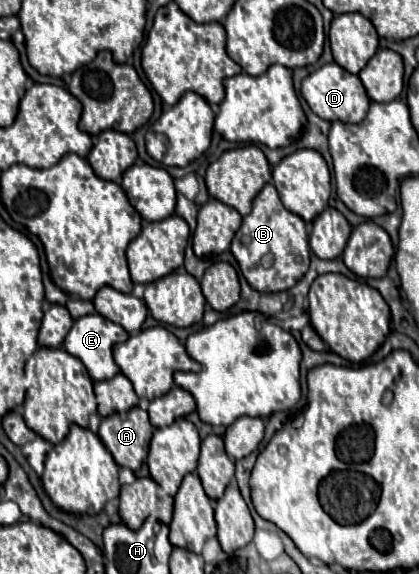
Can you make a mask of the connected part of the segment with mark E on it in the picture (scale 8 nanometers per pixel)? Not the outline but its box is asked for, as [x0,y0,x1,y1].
[64,313,128,381]

